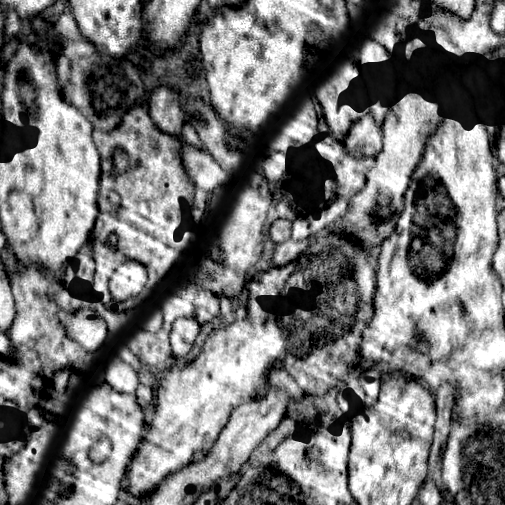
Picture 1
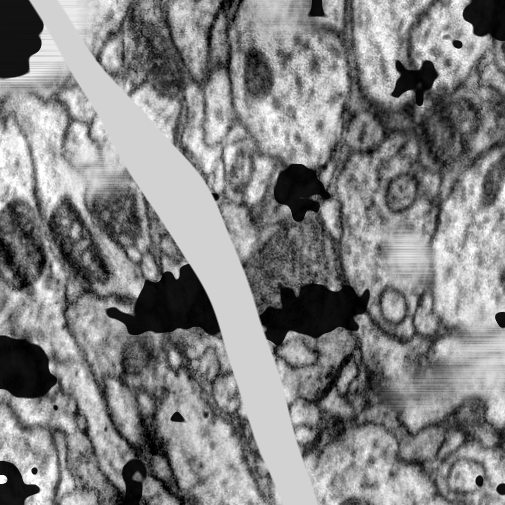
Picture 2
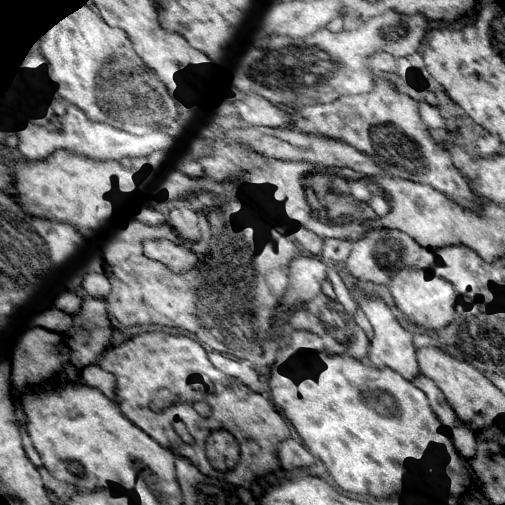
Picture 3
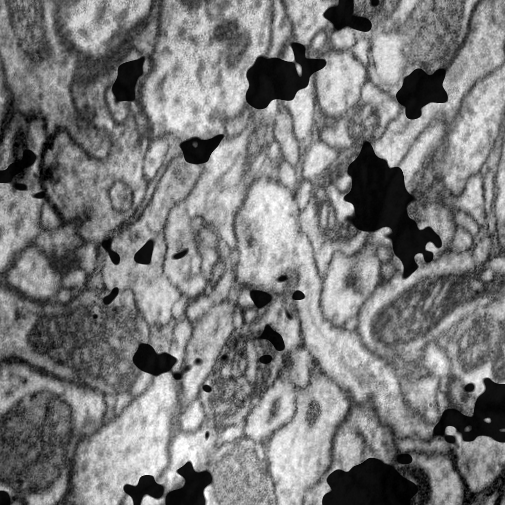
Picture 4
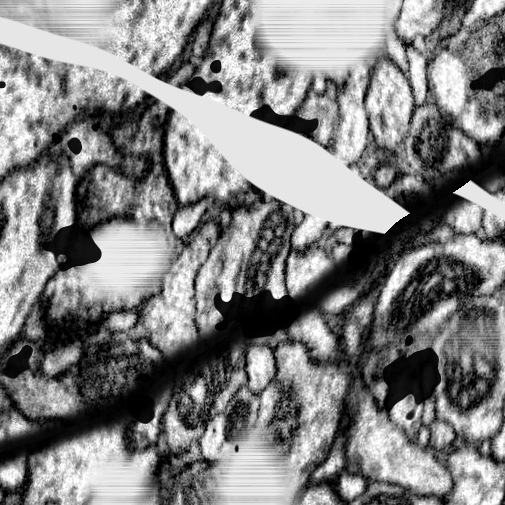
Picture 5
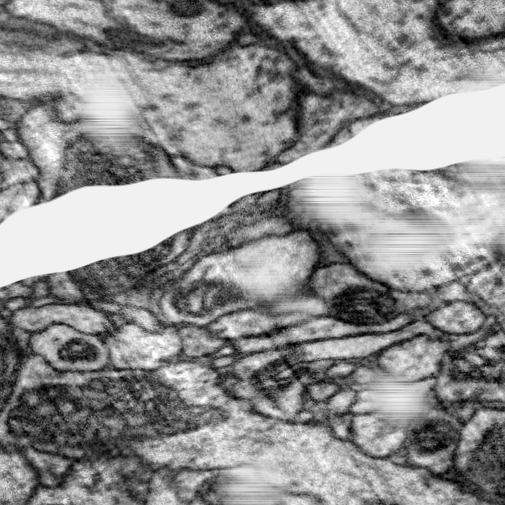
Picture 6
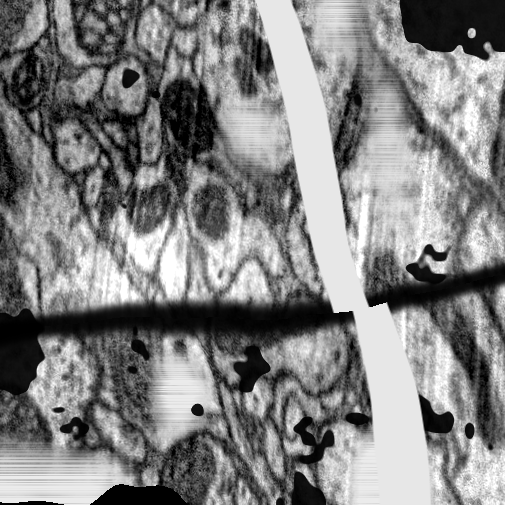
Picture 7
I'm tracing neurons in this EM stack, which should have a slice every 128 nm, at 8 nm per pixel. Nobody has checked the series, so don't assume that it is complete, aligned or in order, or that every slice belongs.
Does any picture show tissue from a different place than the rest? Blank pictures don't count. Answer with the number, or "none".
none

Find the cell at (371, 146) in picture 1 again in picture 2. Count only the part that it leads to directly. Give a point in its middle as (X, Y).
(79, 149)

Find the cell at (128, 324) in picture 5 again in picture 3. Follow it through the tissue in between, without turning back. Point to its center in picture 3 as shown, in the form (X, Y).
(63, 322)

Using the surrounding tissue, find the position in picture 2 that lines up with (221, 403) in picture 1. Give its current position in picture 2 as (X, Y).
(188, 455)

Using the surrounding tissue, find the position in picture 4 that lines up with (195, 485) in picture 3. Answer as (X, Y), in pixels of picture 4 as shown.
(44, 91)

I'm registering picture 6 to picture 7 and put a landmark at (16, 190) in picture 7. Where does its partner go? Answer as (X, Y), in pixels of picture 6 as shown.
(334, 484)

